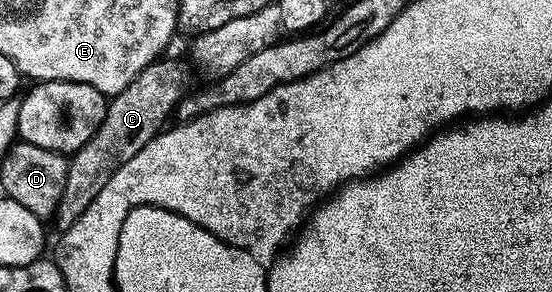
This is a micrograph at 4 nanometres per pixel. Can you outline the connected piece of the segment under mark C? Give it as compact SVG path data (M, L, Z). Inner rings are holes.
M161 56L142 68L142 72L138 72L138 76L134 76L122 92L111 95L106 116L102 124L98 124L98 132L94 132L94 136L90 136L90 140L86 140L86 144L71 155L66 188L62 188L62 198L58 200L54 215L57 231L68 230L70 224L74 224L74 220L78 220L78 216L94 204L94 196L106 188L106 180L110 180L110 176L114 176L126 160L138 156L138 152L142 152L142 148L146 148L146 144L150 144L150 140L165 129L167 122L164 121L173 117L181 98L193 89L193 67L185 59L184 63L180 58L168 57Z

